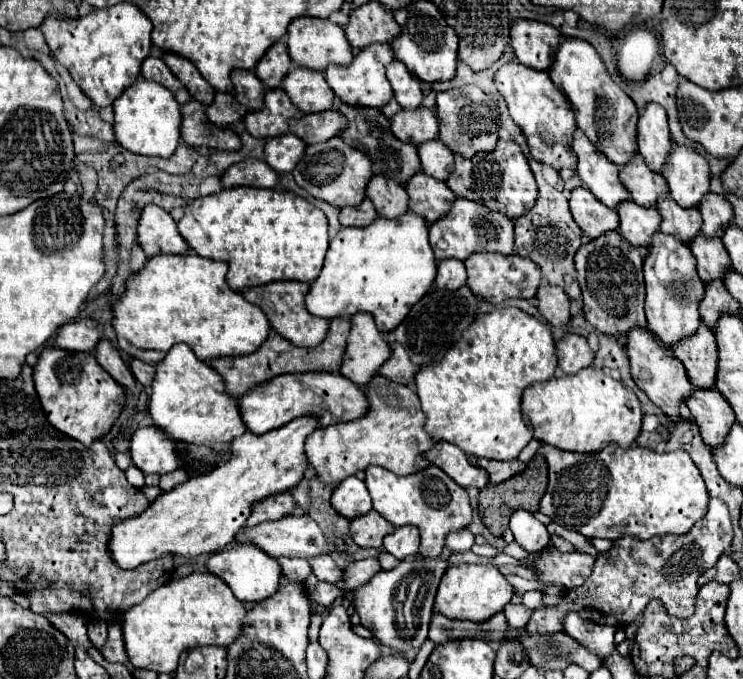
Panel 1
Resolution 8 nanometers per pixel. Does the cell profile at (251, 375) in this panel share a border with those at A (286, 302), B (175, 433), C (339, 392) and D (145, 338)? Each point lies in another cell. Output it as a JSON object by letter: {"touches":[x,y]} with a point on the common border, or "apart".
{"A":{"touches":[297,344]},"B":{"touches":[222,381]},"C":{"touches":[288,372]},"D":{"touches":[242,355]}}

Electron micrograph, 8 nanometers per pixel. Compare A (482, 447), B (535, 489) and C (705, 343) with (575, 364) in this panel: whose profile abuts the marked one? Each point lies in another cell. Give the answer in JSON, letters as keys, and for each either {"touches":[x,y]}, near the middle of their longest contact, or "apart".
{"A":{"touches":[556,353]},"B":"apart","C":"apart"}

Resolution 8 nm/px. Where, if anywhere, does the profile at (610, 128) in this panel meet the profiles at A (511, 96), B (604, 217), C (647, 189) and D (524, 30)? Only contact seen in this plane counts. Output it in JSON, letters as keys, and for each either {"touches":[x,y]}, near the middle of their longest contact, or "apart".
{"A":{"touches":[564,96]},"B":"apart","C":{"touches":[630,158]},"D":{"touches":[554,53]}}

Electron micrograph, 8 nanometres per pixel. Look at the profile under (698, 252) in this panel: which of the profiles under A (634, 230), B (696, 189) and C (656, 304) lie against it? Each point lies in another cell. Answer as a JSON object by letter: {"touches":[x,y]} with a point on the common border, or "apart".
{"A":"apart","B":"apart","C":{"touches":[695,264]}}

